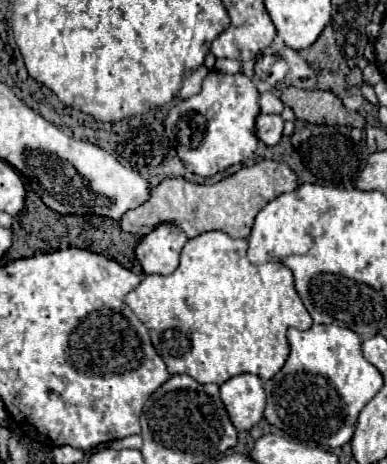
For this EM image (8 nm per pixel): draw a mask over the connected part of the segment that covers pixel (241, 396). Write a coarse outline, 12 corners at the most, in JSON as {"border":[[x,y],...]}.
{"border":[[240,374],[220,386],[236,430],[264,414],[264,384]]}

